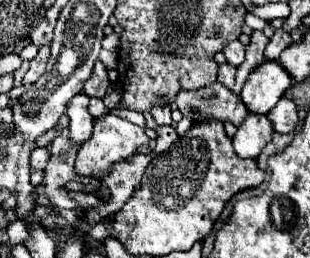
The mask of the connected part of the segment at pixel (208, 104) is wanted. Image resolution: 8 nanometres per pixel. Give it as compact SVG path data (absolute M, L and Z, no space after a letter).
M219 81L195 91L181 91L175 103L179 111L185 117L191 117L193 121L217 119L217 121L231 121L235 127L239 127L249 113L243 101L235 97L231 89L219 85Z

